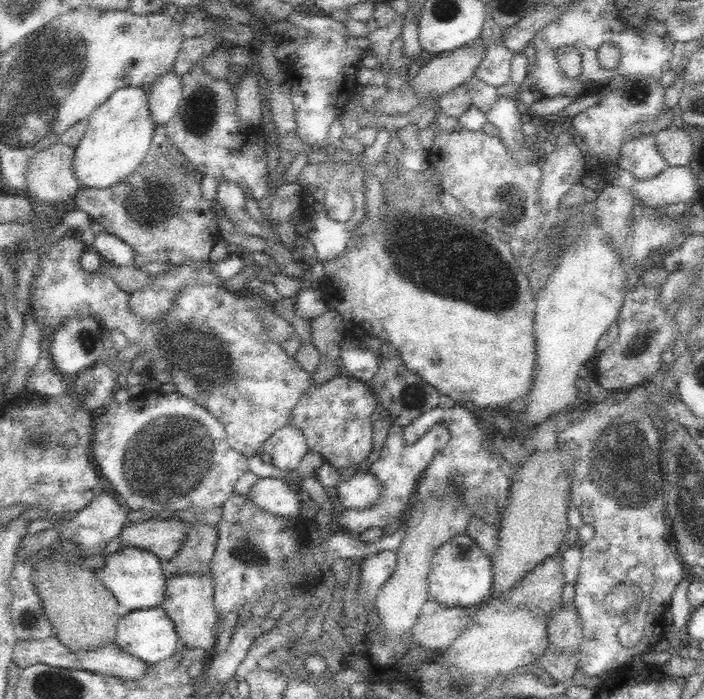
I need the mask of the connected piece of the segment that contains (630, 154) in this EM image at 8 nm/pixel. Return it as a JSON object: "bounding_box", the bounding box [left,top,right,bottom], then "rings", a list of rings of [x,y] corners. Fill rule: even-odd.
{"bounding_box":[615,133,667,180],"rings":[[[652,133],[624,142],[615,163],[640,180],[652,178],[667,167],[667,162],[658,152],[655,135]]]}

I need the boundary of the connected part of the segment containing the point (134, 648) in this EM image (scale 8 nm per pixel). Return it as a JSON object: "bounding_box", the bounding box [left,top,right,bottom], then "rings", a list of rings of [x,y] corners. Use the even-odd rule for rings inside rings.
{"bounding_box":[115,606,179,665],"rings":[[[158,606],[150,610],[146,608],[146,610],[130,611],[119,618],[116,630],[115,643],[124,652],[143,660],[148,665],[170,658],[175,653],[176,643],[179,641],[175,624],[168,618],[166,611]]]}

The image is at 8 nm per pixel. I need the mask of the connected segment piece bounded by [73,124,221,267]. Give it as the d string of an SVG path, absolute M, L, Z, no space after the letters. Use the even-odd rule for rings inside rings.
M164 124L155 126L148 152L130 176L108 188L81 187L73 197L76 210L88 214L94 223L104 227L107 234L115 235L132 248L134 263L138 267L155 261L169 261L177 265L208 261L212 248L221 241L214 211L200 190L203 174L195 170L188 171L177 185L168 183L170 172L185 164L187 158L170 144L165 130Z

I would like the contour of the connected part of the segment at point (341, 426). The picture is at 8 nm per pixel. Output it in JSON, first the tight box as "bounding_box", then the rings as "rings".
{"bounding_box":[288,376,378,469],"rings":[[[336,376],[320,386],[310,385],[290,412],[288,424],[306,437],[310,452],[320,454],[336,469],[363,465],[373,448],[370,416],[378,400],[368,382],[350,376]]]}

